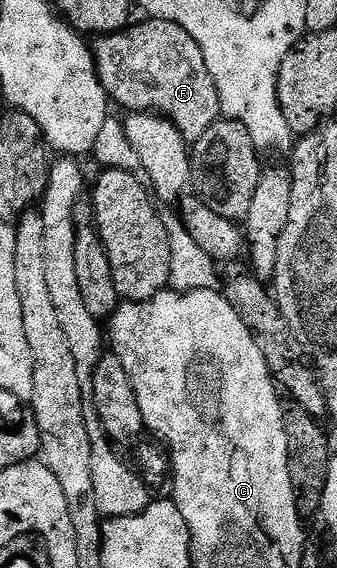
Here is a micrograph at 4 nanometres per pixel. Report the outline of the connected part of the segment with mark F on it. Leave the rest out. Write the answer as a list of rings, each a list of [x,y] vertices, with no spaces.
[[[155,17],[143,21],[95,40],[96,73],[115,106],[125,107],[128,113],[159,113],[179,129],[184,139],[195,141],[222,115],[216,82],[206,69],[206,57],[202,57],[198,41],[182,25]]]

